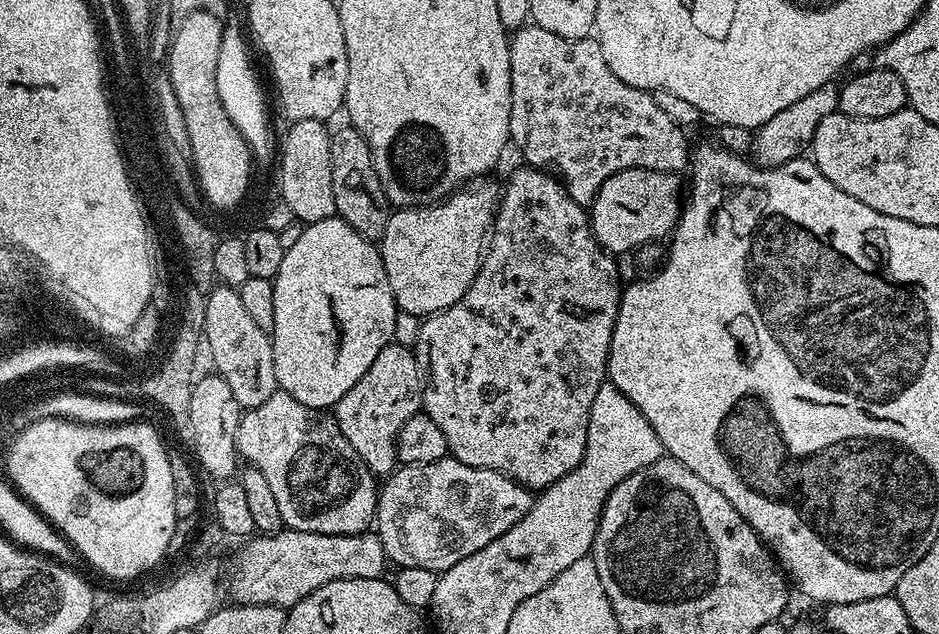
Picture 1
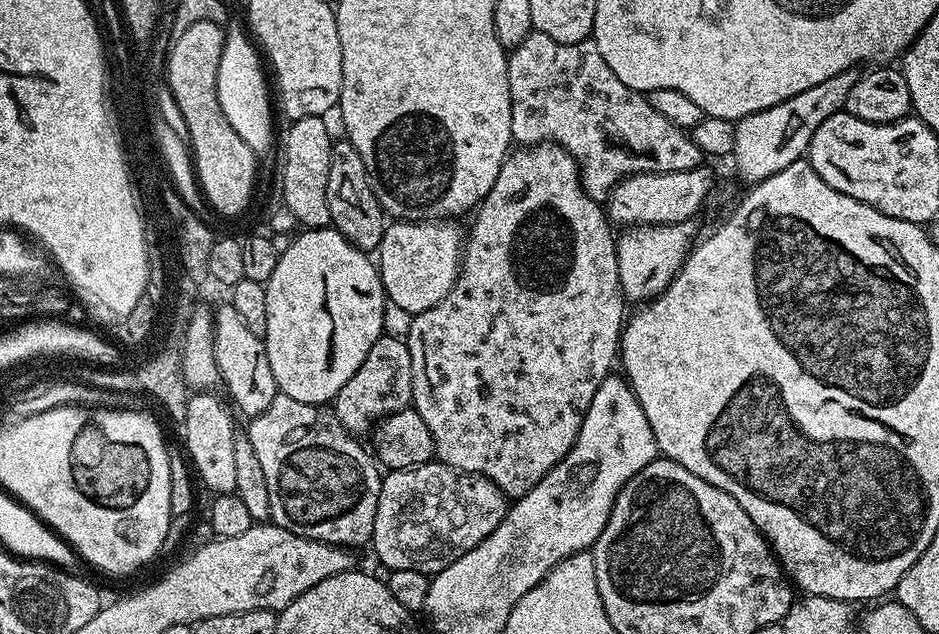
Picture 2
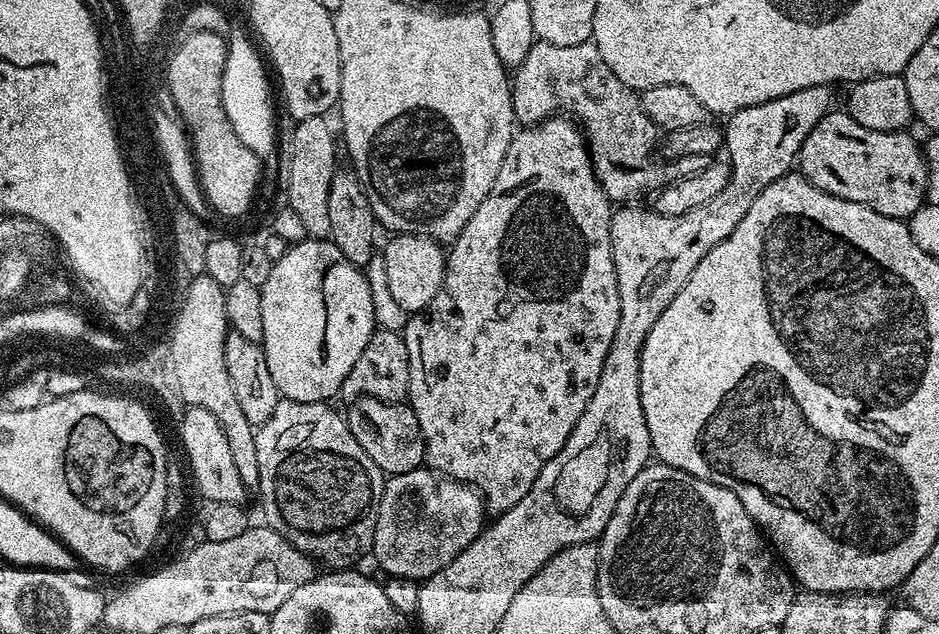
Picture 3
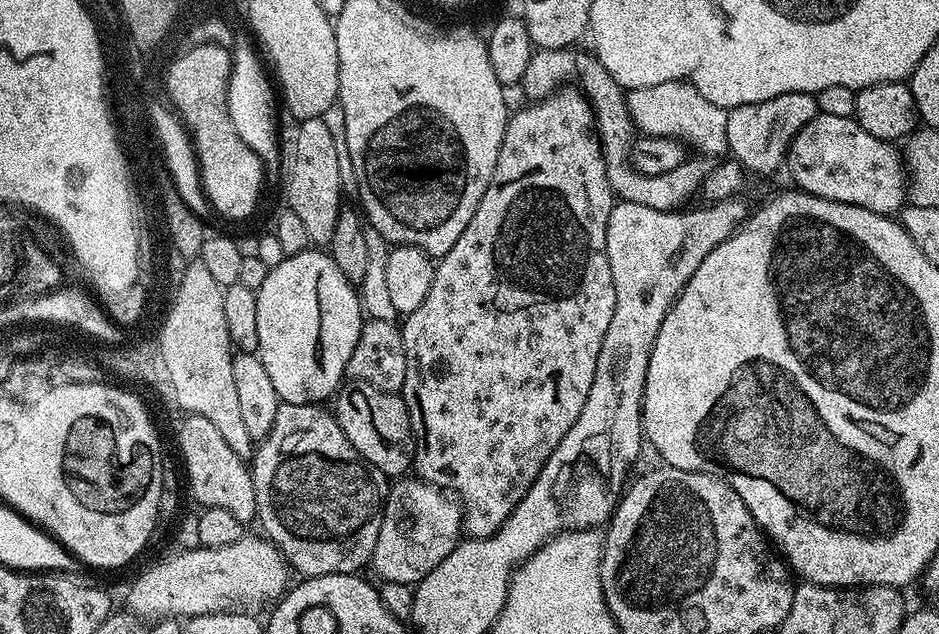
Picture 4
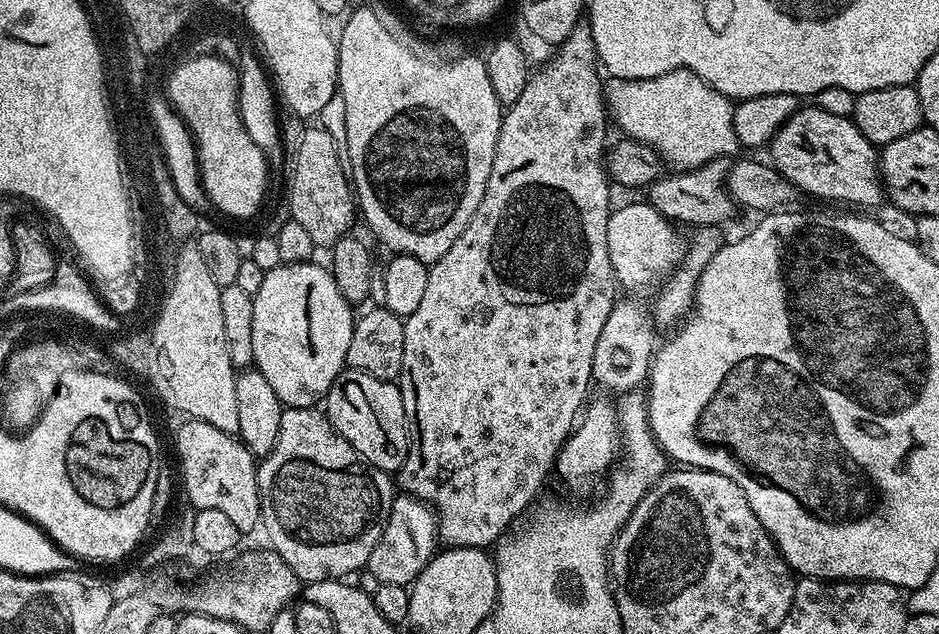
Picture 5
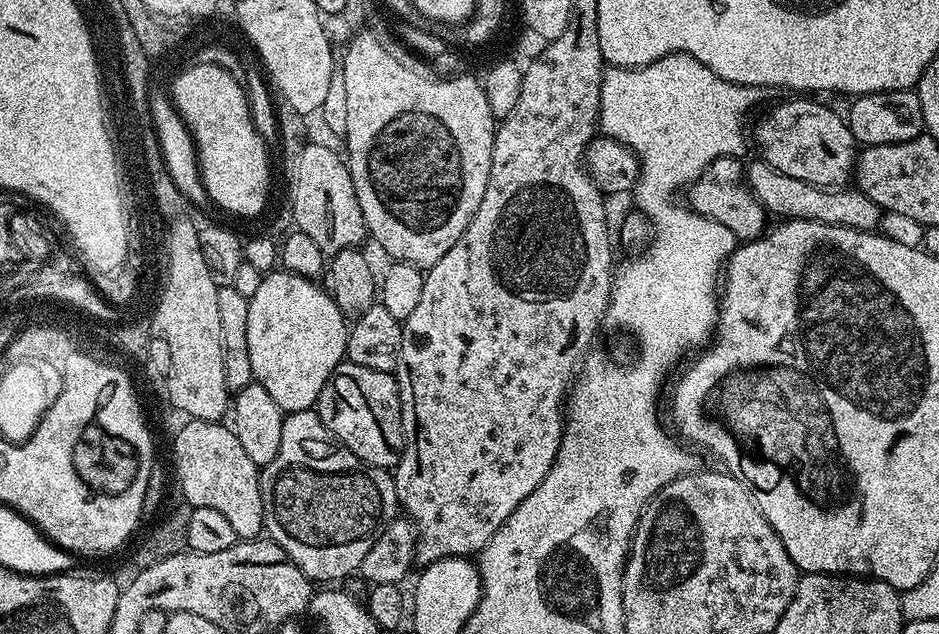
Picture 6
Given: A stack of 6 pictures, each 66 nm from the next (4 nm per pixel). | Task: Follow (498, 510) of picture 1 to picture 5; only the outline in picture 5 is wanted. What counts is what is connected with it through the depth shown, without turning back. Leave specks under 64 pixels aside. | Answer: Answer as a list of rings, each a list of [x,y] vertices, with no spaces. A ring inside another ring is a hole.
[[[400,494],[390,506],[382,538],[374,546],[366,565],[366,572],[373,576],[376,584],[411,585],[422,574],[438,551],[438,517],[429,505],[416,496]]]

